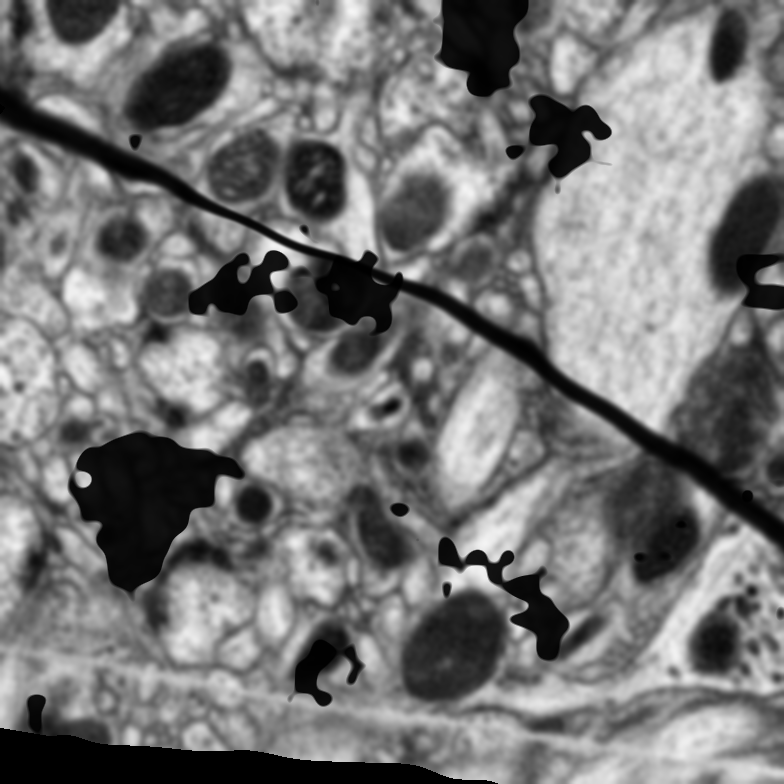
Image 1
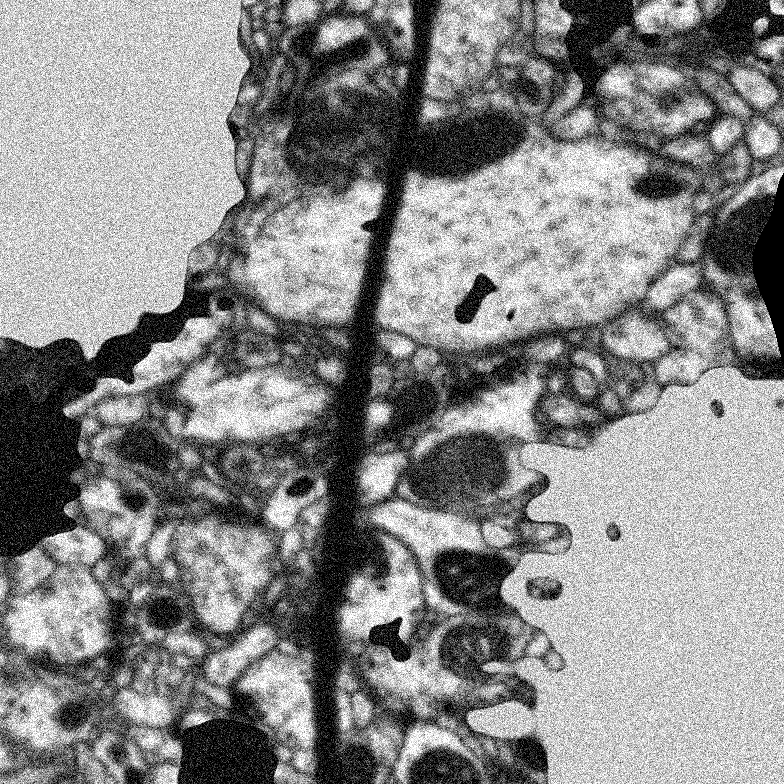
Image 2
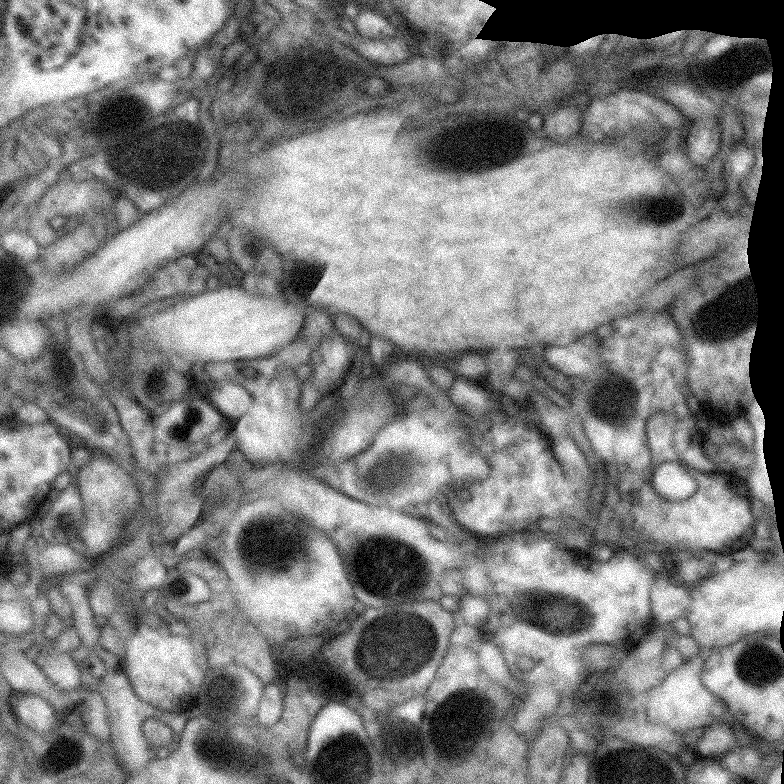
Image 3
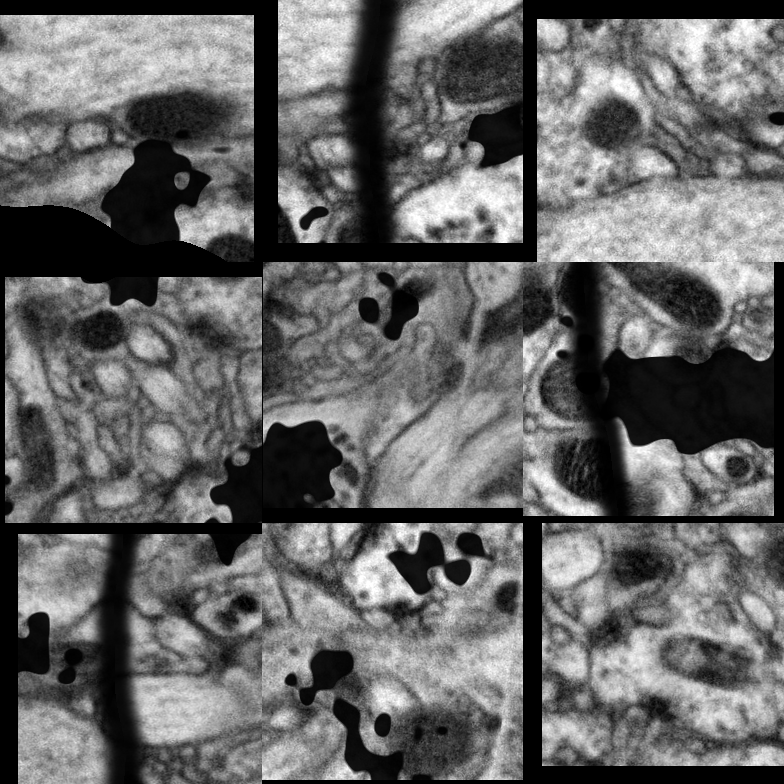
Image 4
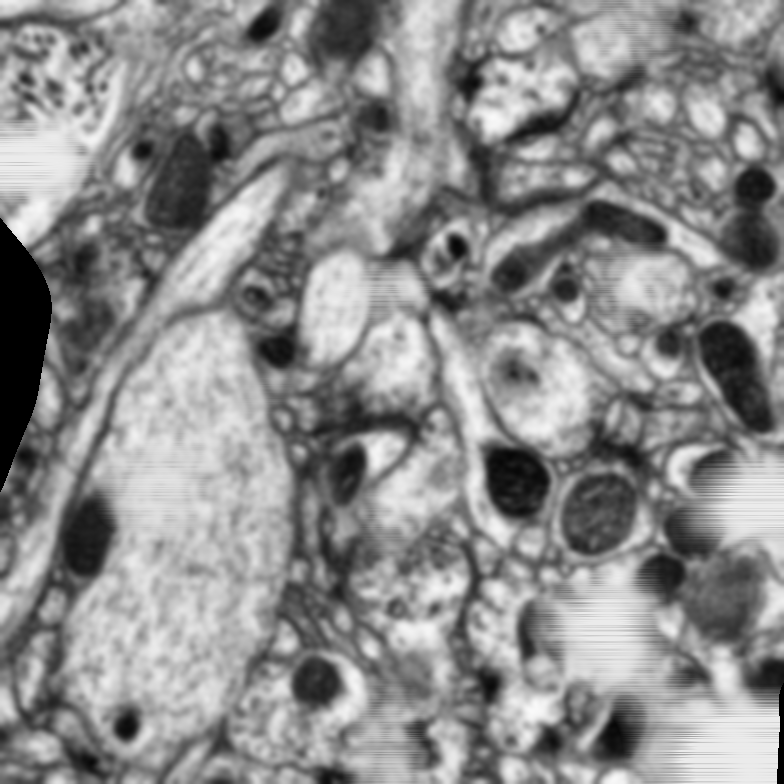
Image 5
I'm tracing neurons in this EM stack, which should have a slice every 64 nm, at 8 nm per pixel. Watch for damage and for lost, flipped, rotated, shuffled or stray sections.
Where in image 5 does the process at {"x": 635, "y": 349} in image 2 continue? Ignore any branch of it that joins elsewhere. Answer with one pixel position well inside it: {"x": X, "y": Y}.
{"x": 287, "y": 641}

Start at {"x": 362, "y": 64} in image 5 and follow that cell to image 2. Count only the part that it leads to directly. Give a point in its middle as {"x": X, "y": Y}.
{"x": 125, "y": 412}

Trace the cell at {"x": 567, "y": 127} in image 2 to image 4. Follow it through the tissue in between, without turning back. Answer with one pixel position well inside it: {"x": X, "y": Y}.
{"x": 83, "y": 135}

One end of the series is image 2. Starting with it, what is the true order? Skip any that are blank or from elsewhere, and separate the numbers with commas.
2, 1, 3, 4, 5

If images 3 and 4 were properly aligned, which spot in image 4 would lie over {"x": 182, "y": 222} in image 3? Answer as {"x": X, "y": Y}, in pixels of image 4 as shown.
{"x": 467, "y": 1}

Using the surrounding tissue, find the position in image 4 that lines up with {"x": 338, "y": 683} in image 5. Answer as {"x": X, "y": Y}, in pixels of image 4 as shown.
{"x": 621, "y": 105}

